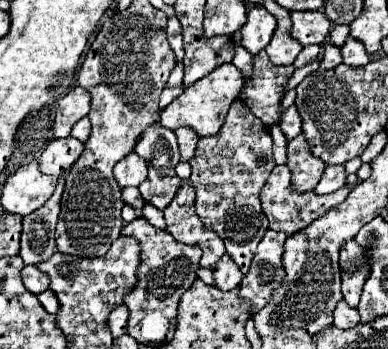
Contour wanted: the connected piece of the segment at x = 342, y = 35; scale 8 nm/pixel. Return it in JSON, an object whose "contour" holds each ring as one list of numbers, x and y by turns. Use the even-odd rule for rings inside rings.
{"contour":[[339,24,339,26,333,26,333,30,329,34,329,40,335,42,337,46,343,46,347,36,349,36,349,26,347,24]]}

